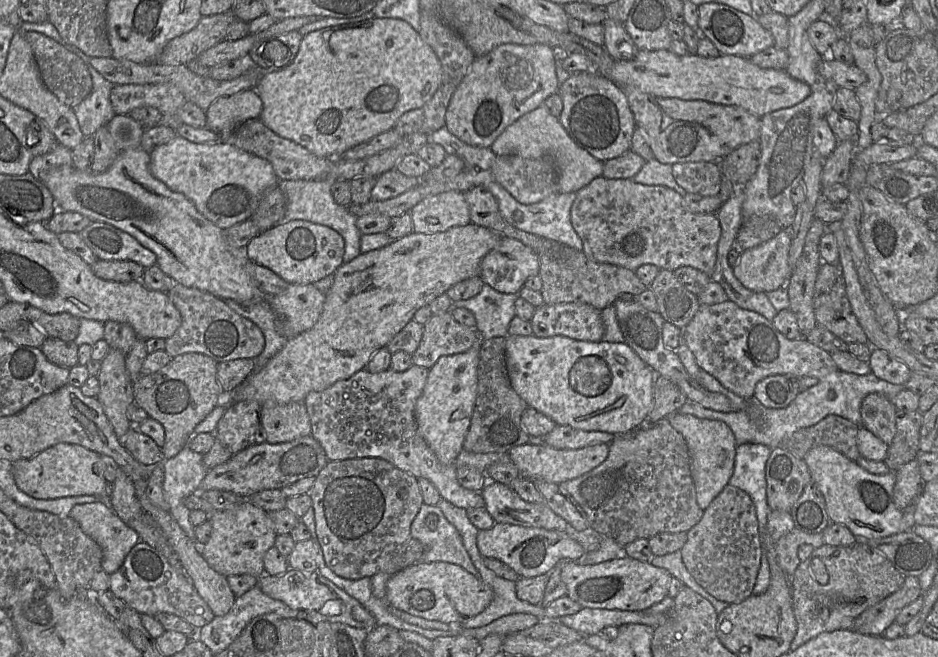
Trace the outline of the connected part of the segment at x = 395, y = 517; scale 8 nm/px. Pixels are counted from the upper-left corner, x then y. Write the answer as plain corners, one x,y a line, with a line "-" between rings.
379,457
328,461
309,495
325,563
338,576
358,580
378,573
393,575
423,556
423,544
411,535
411,524
424,503
418,480
389,461

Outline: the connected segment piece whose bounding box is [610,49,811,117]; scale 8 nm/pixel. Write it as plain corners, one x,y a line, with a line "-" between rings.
639,49
632,60
615,60
610,80
618,86
634,86
656,97
738,106
757,117
792,107
811,93
808,84
792,78
784,70
761,68
749,58
723,54
704,58
690,53
679,56
671,50

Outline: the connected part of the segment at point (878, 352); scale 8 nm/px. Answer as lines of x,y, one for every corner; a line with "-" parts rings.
880,348
872,349
869,365
871,372
877,377
903,386
912,373
904,362

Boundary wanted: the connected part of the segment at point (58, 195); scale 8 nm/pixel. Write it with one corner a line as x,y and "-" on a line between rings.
139,147
121,151
114,163
102,173
61,166
48,171
42,183
51,192
58,210
78,212
91,222
108,223
133,236
143,247
155,253
156,265
175,283
240,303
258,302
267,298
253,275
253,262
248,259
245,249
230,246
224,230
205,218
185,195
170,190
156,179
149,165
150,154

